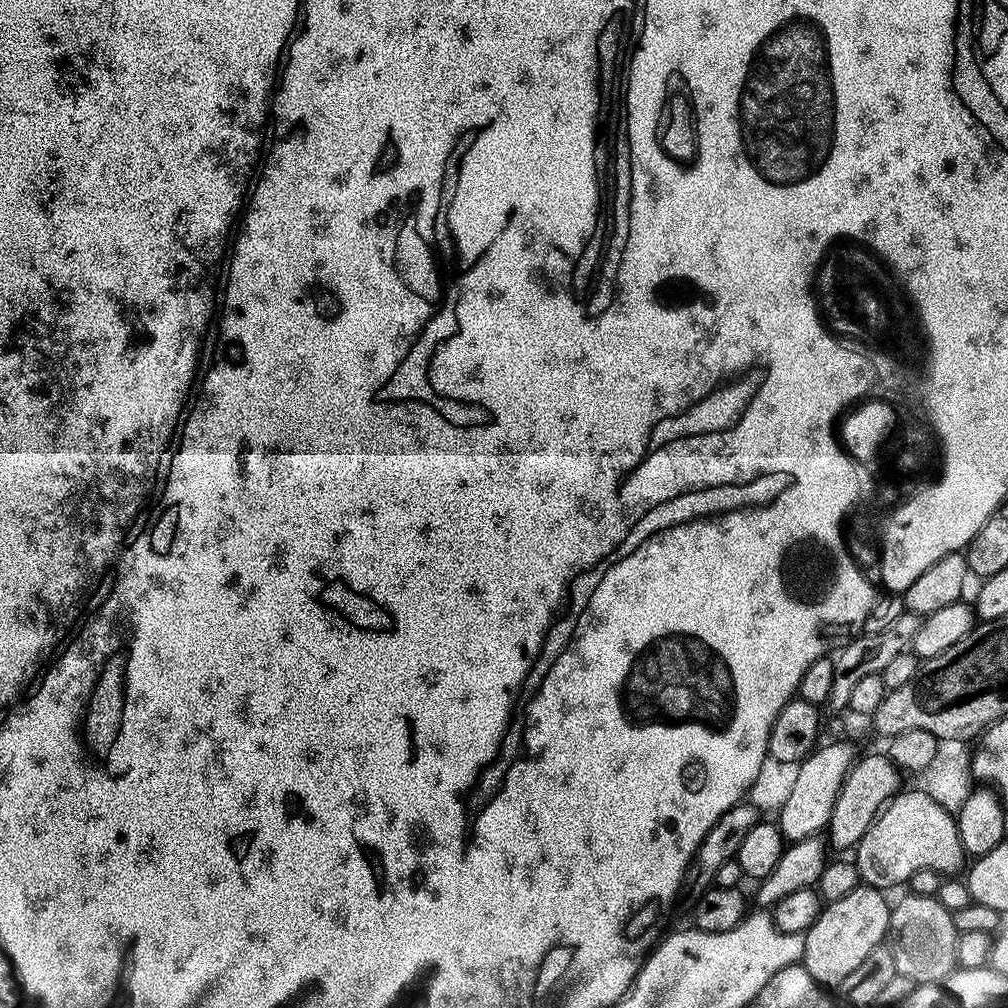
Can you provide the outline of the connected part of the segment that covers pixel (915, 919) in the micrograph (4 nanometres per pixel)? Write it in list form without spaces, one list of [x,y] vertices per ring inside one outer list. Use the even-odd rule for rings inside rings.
[[[905,895],[889,909],[886,947],[891,952],[897,975],[908,978],[914,985],[936,984],[944,981],[956,968],[959,932],[950,913],[933,896]]]

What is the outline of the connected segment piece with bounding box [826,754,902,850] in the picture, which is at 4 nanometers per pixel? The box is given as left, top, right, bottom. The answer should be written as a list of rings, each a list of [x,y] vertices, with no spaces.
[[[880,754],[880,756],[861,755],[856,763],[853,764],[852,769],[848,771],[848,777],[844,779],[844,785],[838,794],[838,798],[834,802],[832,817],[826,829],[826,836],[830,844],[830,839],[832,839],[832,844],[836,848],[848,848],[848,850],[855,849],[860,839],[866,834],[866,830],[876,820],[880,809],[883,808],[897,792],[901,791],[902,784],[900,784],[900,779],[902,779],[900,769],[892,763],[892,760],[887,754]]]

